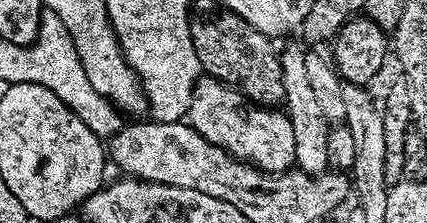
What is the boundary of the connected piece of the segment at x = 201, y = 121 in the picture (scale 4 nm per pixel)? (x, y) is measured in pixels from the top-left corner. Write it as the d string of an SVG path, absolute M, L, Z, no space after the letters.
M211 77L197 79L195 86L200 88L200 99L190 101L186 119L198 134L224 148L237 160L244 160L264 173L284 173L295 164L294 125L284 123L284 135L272 135L272 131L264 131L256 119L247 116L240 119L240 115L232 111L232 99L228 99L228 94L233 91L231 86Z

